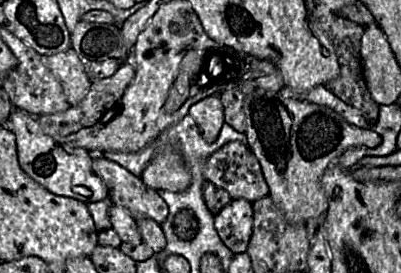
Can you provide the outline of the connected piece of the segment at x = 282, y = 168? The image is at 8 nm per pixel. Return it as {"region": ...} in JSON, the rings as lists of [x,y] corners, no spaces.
{"region":[[[255,88],[245,92],[243,107],[247,145],[261,165],[269,186],[269,196],[291,224],[305,224],[308,219],[327,212],[328,200],[322,185],[322,177],[326,169],[336,163],[346,150],[353,147],[374,148],[382,142],[381,135],[375,131],[352,125],[333,109],[299,99],[295,95],[281,95],[279,92]]]}

